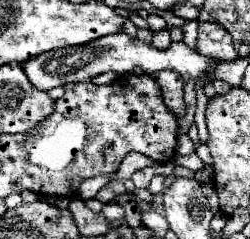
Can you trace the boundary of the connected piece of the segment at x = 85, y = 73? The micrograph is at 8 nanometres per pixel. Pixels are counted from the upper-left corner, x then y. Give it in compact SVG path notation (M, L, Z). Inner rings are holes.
M115 32L103 38L97 38L93 42L87 42L85 46L75 46L75 48L59 48L55 52L45 52L43 56L35 56L31 64L23 64L23 70L29 78L29 82L39 88L39 90L51 90L63 84L77 84L77 82L89 82L91 78L105 74L105 72L117 72L117 74L129 74L133 72L135 66L141 66L143 72L155 74L161 70L173 70L177 72L183 82L193 82L195 92L197 92L197 112L195 112L195 124L199 128L199 138L201 142L207 142L207 128L205 128L205 110L207 110L207 76L213 70L213 64L221 62L215 58L199 56L195 50L191 50L185 42L171 42L169 48L159 50L153 44L147 44L139 38L131 38L125 32Z

